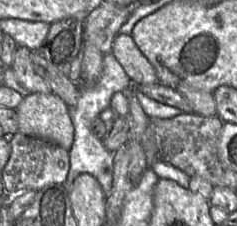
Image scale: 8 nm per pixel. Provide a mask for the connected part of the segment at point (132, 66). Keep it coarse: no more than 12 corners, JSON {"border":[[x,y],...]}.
{"border":[[129,34],[112,52],[135,85],[159,82],[156,70]]}

